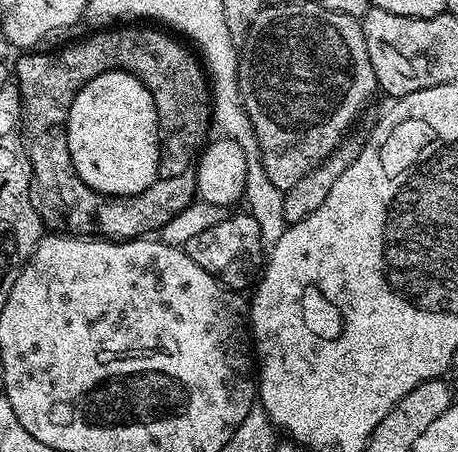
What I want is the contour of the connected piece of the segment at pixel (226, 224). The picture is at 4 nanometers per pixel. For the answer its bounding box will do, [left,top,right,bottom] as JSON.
[186,213,265,289]

